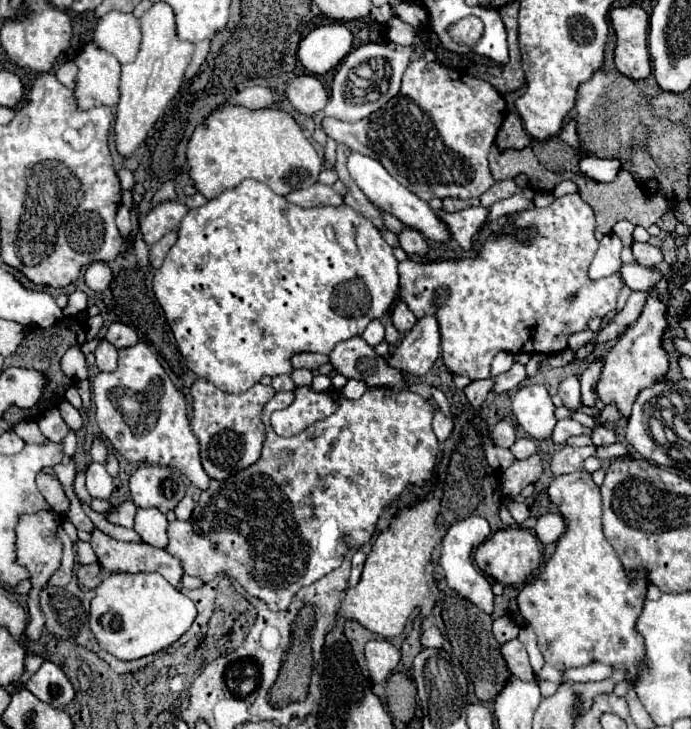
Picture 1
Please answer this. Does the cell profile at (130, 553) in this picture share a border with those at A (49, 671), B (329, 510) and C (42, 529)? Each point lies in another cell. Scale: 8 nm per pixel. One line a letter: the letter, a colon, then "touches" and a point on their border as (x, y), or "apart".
A: apart
B: touches (177, 559)
C: apart

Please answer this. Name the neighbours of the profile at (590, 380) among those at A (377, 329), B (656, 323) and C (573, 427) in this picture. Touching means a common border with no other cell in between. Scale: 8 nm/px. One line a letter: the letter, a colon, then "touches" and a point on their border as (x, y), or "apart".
A: apart
B: touches (599, 376)
C: apart

